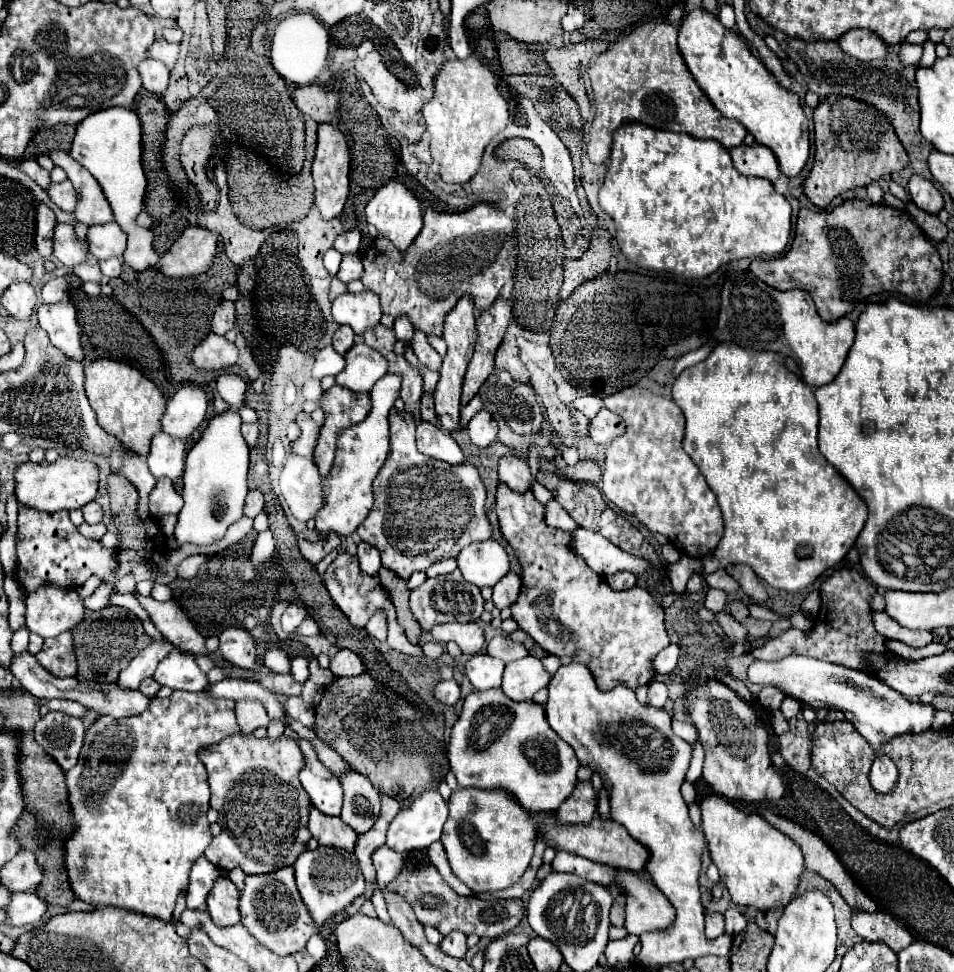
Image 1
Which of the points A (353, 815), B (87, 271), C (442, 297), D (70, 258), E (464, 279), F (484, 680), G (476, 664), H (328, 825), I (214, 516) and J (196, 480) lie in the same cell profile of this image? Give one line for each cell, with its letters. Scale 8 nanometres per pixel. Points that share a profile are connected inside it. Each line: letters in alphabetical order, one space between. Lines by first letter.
A
B
C E
D
F G
H
I J

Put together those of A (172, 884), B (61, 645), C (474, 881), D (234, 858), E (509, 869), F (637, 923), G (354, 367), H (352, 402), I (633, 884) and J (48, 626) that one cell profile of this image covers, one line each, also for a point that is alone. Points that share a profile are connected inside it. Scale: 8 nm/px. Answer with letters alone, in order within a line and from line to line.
A
B
C E
D
F I
G
H
J

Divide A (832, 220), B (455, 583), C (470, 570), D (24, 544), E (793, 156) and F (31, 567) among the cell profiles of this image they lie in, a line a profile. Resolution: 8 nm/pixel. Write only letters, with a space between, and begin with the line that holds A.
A
B
C
D F
E

